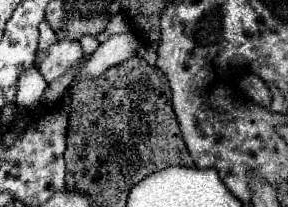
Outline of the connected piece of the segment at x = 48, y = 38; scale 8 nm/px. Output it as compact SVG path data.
M45 22L43 26L39 26L39 32L41 32L41 40L39 40L39 48L37 48L37 56L43 56L47 52L47 48L51 44L57 42L57 36L53 34L53 30L49 28L49 24Z

